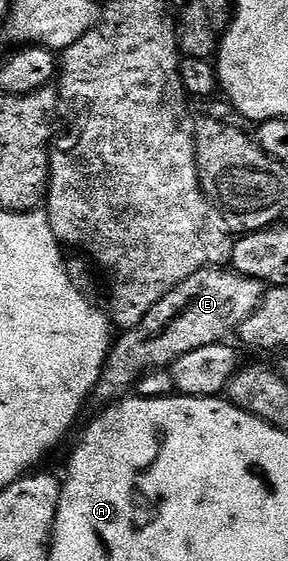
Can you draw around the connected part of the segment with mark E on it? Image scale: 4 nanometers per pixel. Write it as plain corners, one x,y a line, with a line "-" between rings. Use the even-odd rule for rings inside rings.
229,266
205,268
192,278
184,278
144,318
135,328
125,329
122,336
113,341
106,365
102,367
100,378
92,393
99,405
109,406
135,391
136,385
147,372
169,369
176,358
184,358
191,350
200,346
223,343
226,335
237,333
238,328
260,306
264,295
261,280
242,276

